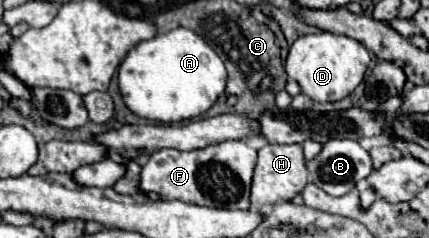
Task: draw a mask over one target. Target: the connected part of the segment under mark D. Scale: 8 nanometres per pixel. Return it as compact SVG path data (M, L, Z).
M320 32L302 36L290 46L286 74L300 84L302 94L310 96L314 102L326 104L346 98L364 80L370 60L370 52L358 40L332 32Z

